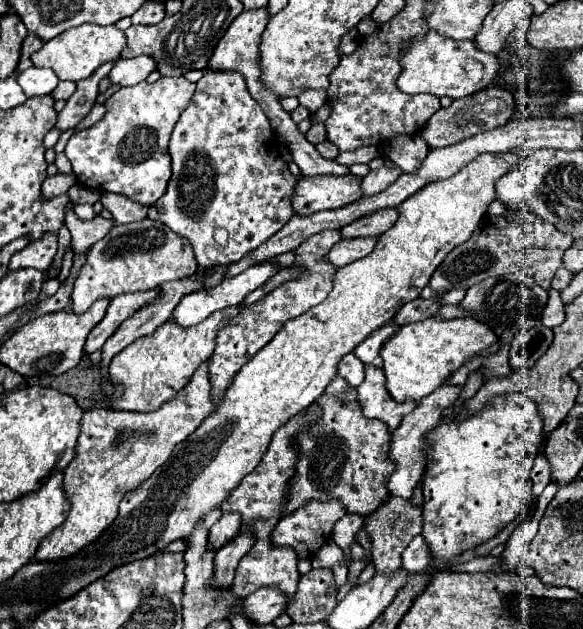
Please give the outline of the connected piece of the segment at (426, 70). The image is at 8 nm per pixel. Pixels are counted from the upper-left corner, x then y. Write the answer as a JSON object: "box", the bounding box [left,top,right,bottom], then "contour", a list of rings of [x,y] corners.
{"box":[397,30,501,98],"contour":[[[429,30],[427,36],[415,38],[411,46],[401,56],[403,72],[397,80],[399,90],[407,94],[421,94],[429,92],[435,96],[451,96],[451,98],[463,98],[469,94],[475,94],[483,88],[487,88],[493,78],[497,76],[501,62],[495,54],[483,52],[477,48],[471,40],[453,42],[437,34],[435,30]]]}

